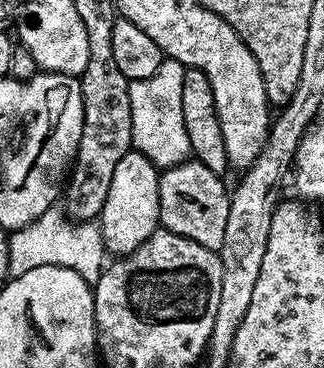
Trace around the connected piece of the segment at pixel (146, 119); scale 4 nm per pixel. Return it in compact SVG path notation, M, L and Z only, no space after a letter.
M166 58L150 77L130 81L132 106L130 142L136 151L148 157L159 170L182 164L192 156L188 130L184 130L184 110L180 107L180 94L184 87L186 70L179 60Z

